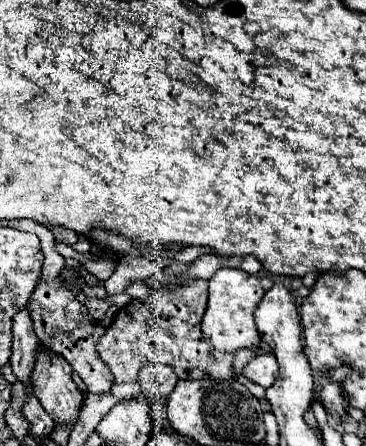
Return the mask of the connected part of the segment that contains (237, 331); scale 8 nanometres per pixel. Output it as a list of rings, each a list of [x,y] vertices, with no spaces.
[[[233,267],[217,269],[217,273],[209,279],[209,301],[201,321],[203,337],[215,349],[221,351],[237,351],[239,347],[259,347],[261,337],[253,321],[253,309],[257,307],[257,301],[263,297],[263,293],[265,291],[255,275]]]

